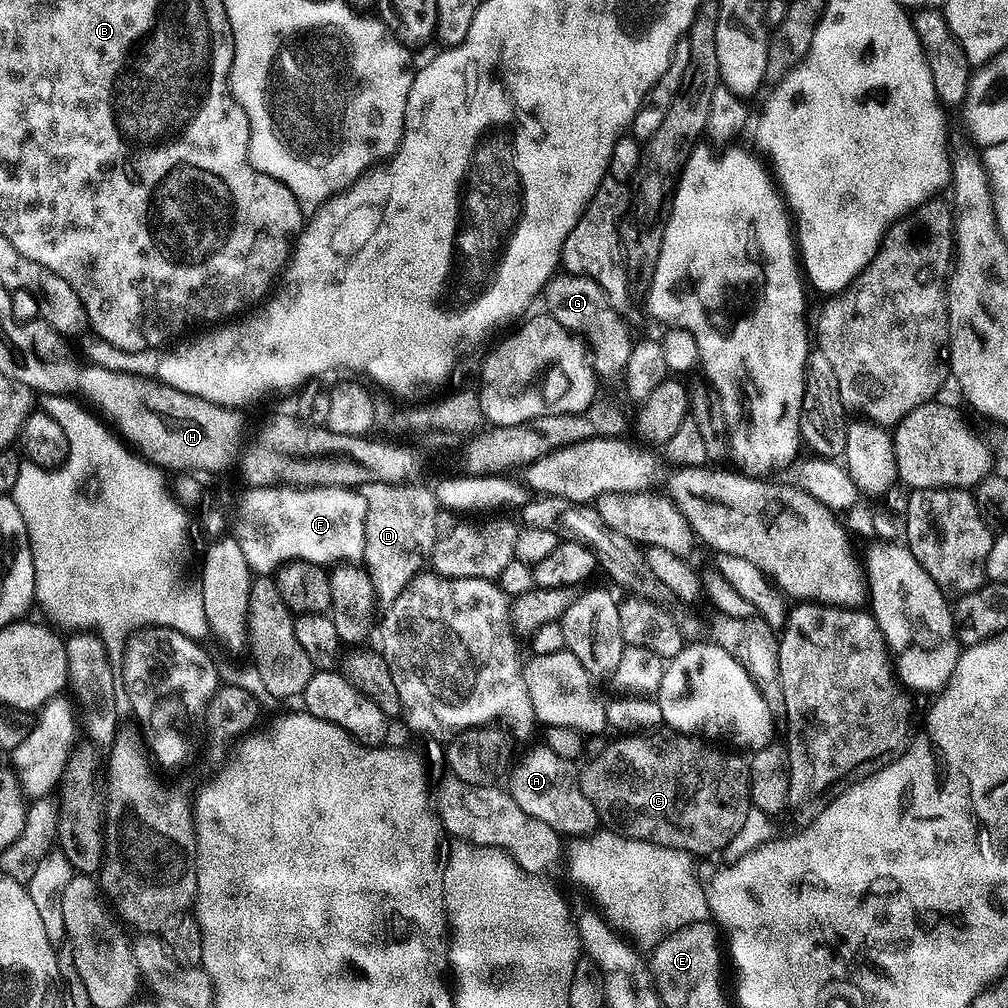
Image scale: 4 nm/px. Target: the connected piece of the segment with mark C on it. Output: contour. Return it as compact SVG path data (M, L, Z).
M671 730L628 734L606 745L584 769L579 769L580 789L596 811L597 821L609 832L630 839L653 841L659 847L686 851L693 858L712 856L715 852L720 854L738 834L753 806L748 760L731 751L720 753L716 748L719 747L703 739Z

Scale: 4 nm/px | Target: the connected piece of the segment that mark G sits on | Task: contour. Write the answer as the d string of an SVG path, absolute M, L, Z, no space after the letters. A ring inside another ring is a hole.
M557 274L549 280L542 293L543 311L553 316L566 330L576 333L590 349L590 359L597 377L616 377L623 373L630 358L634 336L628 333L625 317L602 294L602 290L590 278L571 274Z

